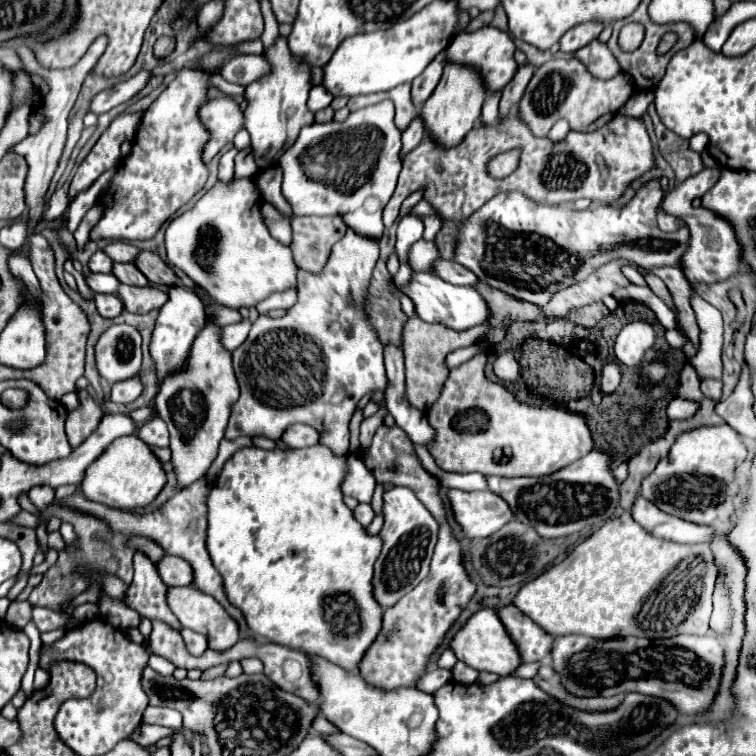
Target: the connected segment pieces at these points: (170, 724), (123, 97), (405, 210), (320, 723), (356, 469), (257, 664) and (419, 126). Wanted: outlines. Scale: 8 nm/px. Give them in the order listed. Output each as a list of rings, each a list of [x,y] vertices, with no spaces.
[[[148,706],[144,712],[144,724],[158,724],[158,726],[166,726],[172,730],[180,730],[182,728],[182,716],[176,710],[170,708],[154,708]]]
[[[140,70],[132,78],[128,78],[124,82],[118,82],[116,86],[112,86],[108,90],[102,90],[100,94],[94,96],[94,100],[90,104],[90,110],[96,112],[96,114],[104,114],[104,112],[108,112],[110,108],[114,108],[118,104],[128,102],[130,98],[134,98],[150,82],[150,78],[152,78],[152,72]]]
[[[416,192],[416,194],[410,194],[404,202],[402,202],[402,208],[400,208],[400,214],[398,214],[398,218],[404,218],[404,216],[408,216],[410,212],[412,212],[412,208],[418,204],[422,200],[422,192]]]
[[[319,714],[315,718],[310,729],[310,733],[317,733],[320,735],[332,734],[334,732],[339,732],[338,728],[330,723],[322,714],[321,716]]]
[[[350,454],[348,456],[348,472],[346,472],[342,486],[340,486],[342,494],[352,496],[358,502],[370,504],[372,494],[374,494],[374,486],[376,486],[376,480],[374,480],[372,472],[368,472],[368,468],[360,460],[360,456]]]
[[[246,658],[246,660],[240,660],[242,664],[242,670],[246,674],[260,674],[262,672],[262,660],[260,658]]]
[[[418,114],[414,120],[412,120],[412,124],[408,124],[408,128],[402,132],[402,156],[404,154],[408,154],[412,148],[416,148],[416,144],[420,144],[420,140],[422,140],[422,136],[424,136],[424,120],[422,120],[422,116]]]

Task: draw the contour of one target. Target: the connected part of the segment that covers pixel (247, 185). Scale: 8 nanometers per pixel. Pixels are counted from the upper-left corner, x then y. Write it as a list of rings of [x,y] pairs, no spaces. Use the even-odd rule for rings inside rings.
[[[252,178],[232,180],[226,184],[216,184],[212,190],[208,190],[194,208],[186,210],[184,214],[176,216],[168,230],[166,230],[166,252],[168,262],[172,266],[178,266],[184,270],[196,284],[204,288],[204,292],[218,304],[240,308],[240,306],[256,306],[260,300],[268,298],[274,292],[286,292],[296,286],[296,264],[292,260],[292,252],[288,246],[274,240],[264,224],[264,218],[260,214],[262,198],[254,186]]]

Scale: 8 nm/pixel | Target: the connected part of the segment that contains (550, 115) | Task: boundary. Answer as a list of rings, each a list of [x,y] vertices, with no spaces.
[[[554,58],[536,68],[520,100],[520,116],[536,136],[546,136],[558,118],[566,118],[572,130],[588,132],[594,128],[594,124],[602,124],[606,116],[614,116],[614,112],[626,104],[632,92],[634,82],[626,72],[620,72],[620,76],[614,76],[612,80],[600,80],[592,76],[576,58]]]

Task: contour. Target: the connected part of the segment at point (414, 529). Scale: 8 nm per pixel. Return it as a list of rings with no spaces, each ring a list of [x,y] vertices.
[[[392,488],[384,492],[384,526],[380,530],[382,552],[374,564],[372,588],[374,598],[382,608],[390,608],[408,594],[420,580],[426,578],[430,558],[438,540],[438,522],[408,488]]]

